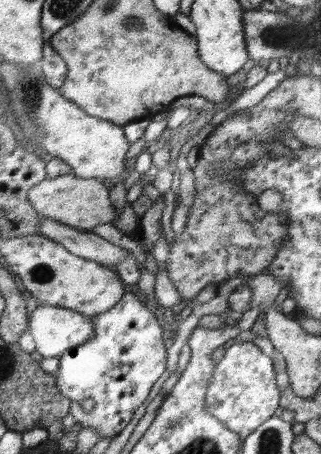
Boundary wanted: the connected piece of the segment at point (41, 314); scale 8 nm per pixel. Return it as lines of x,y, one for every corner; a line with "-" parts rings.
40,303
28,320
36,352
44,359
60,357
94,336
93,317
69,308

